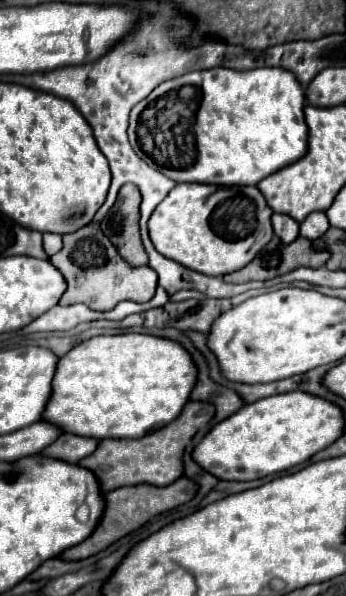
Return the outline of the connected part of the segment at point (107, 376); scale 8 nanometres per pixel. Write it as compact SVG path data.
M115 334L95 336L73 350L69 350L57 364L53 378L53 394L43 418L59 422L63 432L91 436L91 438L139 438L165 424L173 422L189 402L193 386L197 384L197 366L191 354L175 340L149 336L149 334Z

